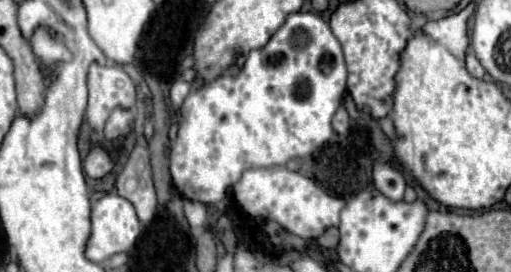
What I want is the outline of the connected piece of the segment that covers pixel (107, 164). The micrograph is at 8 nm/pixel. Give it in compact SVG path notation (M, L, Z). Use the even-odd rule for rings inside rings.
M95 143L93 149L91 149L91 153L89 153L89 157L85 159L85 171L87 171L87 175L91 179L99 179L99 177L107 175L111 171L111 167L113 167L113 159L111 159L109 151L103 149L103 147L99 147Z

